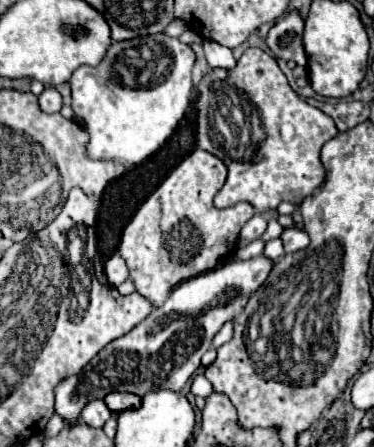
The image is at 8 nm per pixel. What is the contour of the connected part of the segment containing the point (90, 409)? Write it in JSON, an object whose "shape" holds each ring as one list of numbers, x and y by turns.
{"shape":[[93,399,93,401,89,401,89,403,83,407,81,417,83,417,83,421,85,421,87,425,91,425,91,427,103,427,103,423,111,417,111,411,107,409,107,405,105,405,103,399]]}

